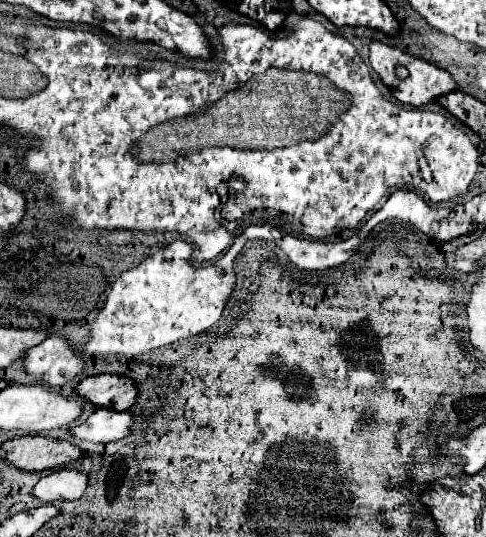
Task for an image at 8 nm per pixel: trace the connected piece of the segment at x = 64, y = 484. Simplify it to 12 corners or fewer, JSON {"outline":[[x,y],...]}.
{"outline":[[72,467],[38,481],[34,497],[44,503],[84,497],[88,477]]}

